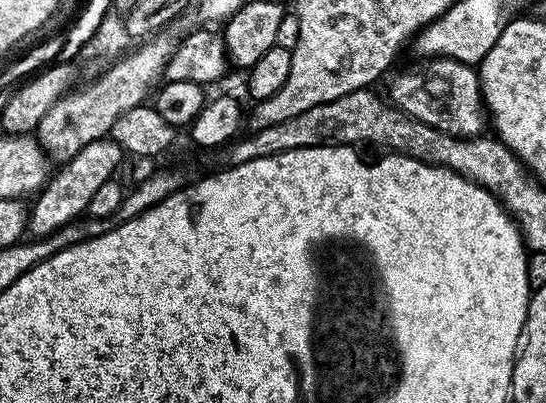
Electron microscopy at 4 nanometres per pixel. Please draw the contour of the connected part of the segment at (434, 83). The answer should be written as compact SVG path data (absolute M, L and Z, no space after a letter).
M443 57L427 58L419 64L401 71L392 80L389 93L391 105L421 120L421 124L429 124L446 134L458 138L480 137L484 133L483 125L488 125L489 115L483 104L478 69L474 65Z

